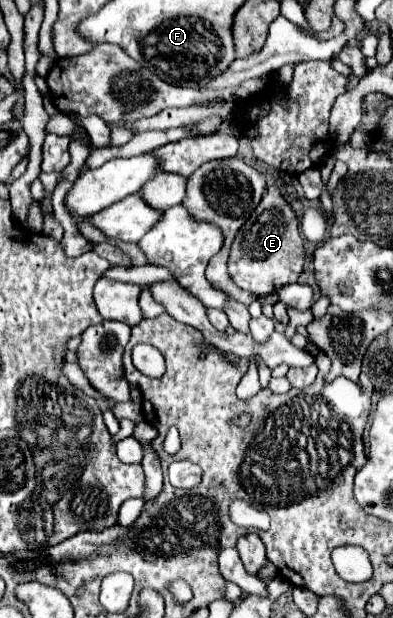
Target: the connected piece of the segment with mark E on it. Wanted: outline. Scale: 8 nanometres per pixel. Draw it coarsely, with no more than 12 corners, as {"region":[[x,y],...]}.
{"region":[[275,187],[239,229],[229,275],[255,295],[297,283],[305,249]]}

